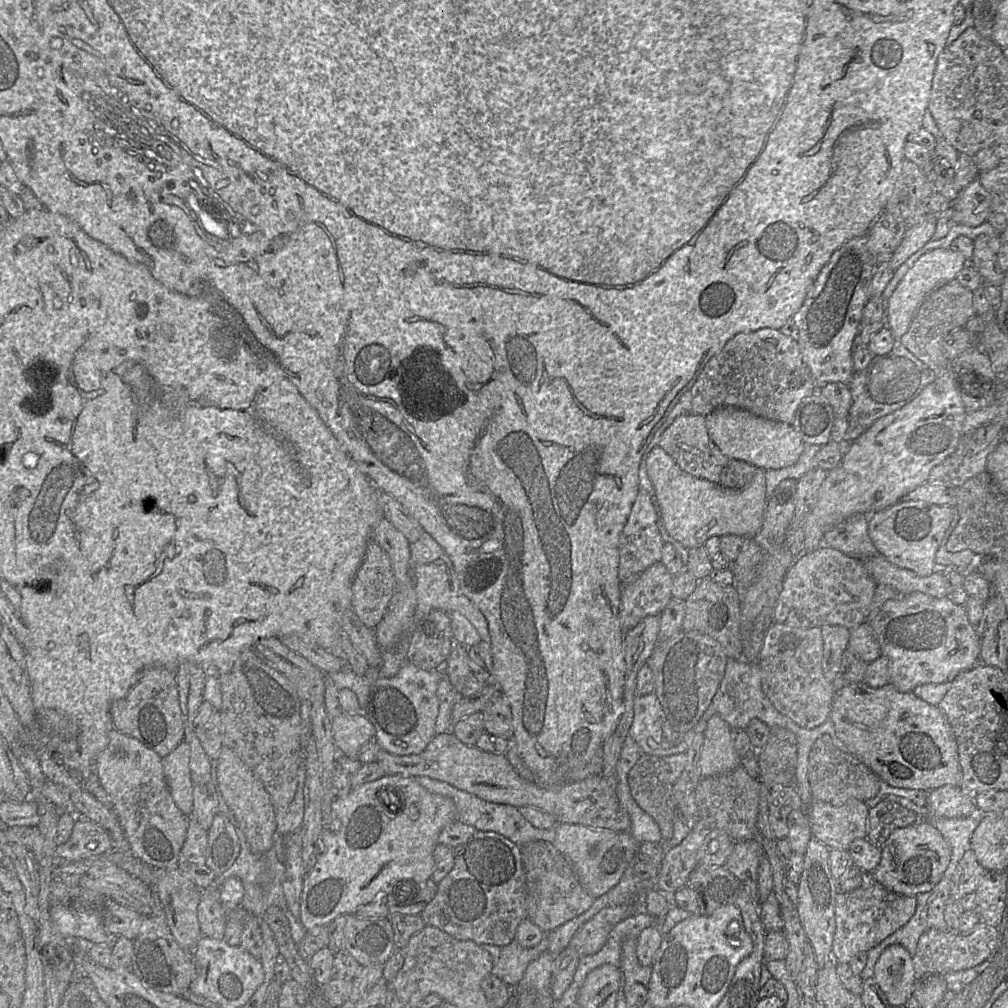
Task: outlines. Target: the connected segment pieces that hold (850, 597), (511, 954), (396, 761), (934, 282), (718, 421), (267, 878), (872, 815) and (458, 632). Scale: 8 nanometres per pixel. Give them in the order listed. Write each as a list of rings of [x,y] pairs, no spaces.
[[[822,545],[812,552],[800,555],[787,571],[774,608],[774,623],[784,623],[790,610],[798,609],[815,627],[841,625],[852,630],[866,622],[876,587],[877,584],[867,572],[863,560]]]
[[[545,937],[540,944],[532,948],[524,948],[515,941],[506,946],[481,946],[492,958],[491,974],[510,987],[516,987],[522,980],[527,966],[543,952],[548,951]]]
[[[452,732],[436,734],[419,754],[398,756],[381,749],[376,762],[386,775],[426,776],[492,803],[540,809],[553,816],[557,823],[581,824],[617,832],[628,832],[631,826],[629,814],[621,806],[616,788],[612,788],[601,774],[543,788],[521,777],[506,754],[492,754],[475,745],[465,745]]]
[[[936,248],[923,254],[906,272],[886,303],[886,326],[895,340],[904,335],[925,298],[935,289],[957,277],[967,265],[962,252],[950,248]]]
[[[724,406],[707,416],[705,423],[712,442],[724,455],[745,461],[756,468],[781,469],[796,463],[805,443],[792,425],[758,416],[746,409]]]
[[[237,821],[236,823],[233,824],[240,842],[240,853],[234,864],[228,870],[216,876],[215,886],[219,887],[220,889],[220,887],[224,884],[224,882],[230,877],[235,877],[240,879],[244,888],[244,894],[241,906],[244,909],[246,909],[248,912],[250,912],[251,914],[255,915],[260,919],[263,919],[263,915],[269,906],[272,905],[278,906],[287,916],[290,923],[292,938],[296,943],[296,945],[298,946],[305,938],[307,930],[301,924],[300,920],[296,920],[296,918],[290,912],[287,906],[282,885],[285,877],[284,863],[278,860],[274,846],[266,854],[262,855],[255,854],[251,850],[250,845],[245,835],[241,831]]]
[[[889,800],[880,801],[869,809],[866,838],[877,848],[882,848],[891,833],[899,828],[911,826],[920,821],[918,815]]]
[[[426,531],[414,543],[410,544],[410,570],[415,583],[417,607],[414,622],[433,609],[447,612],[451,620],[454,639],[466,647],[470,647],[481,640],[490,642],[488,624],[481,611],[461,592],[453,563],[442,546]]]

